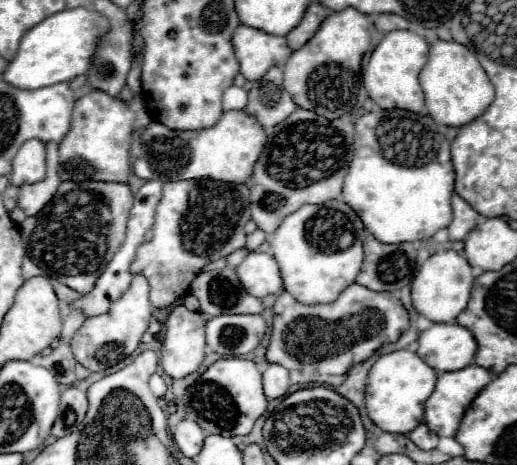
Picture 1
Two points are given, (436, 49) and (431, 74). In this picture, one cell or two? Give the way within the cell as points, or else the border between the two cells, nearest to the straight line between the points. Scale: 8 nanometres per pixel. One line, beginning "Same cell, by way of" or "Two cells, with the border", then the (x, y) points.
Same cell, by way of (434, 67)

